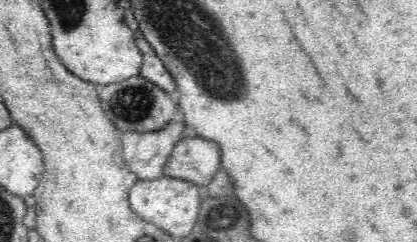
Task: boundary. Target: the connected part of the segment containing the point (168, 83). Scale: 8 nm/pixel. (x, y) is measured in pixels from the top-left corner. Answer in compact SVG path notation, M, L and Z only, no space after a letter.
M143 37L136 38L136 43L144 55L140 75L167 93L178 90L176 79L167 70L165 63L157 56L156 50Z

